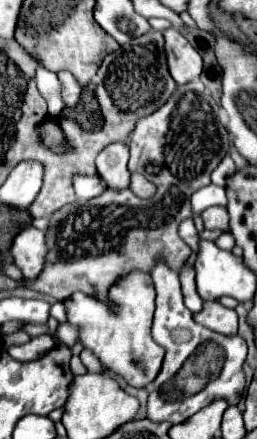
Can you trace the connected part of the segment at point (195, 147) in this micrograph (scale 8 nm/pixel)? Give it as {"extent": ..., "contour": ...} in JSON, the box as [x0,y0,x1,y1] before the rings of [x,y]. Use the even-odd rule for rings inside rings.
{"extent":[26,27,230,303],"contour":[[[172,27],[164,31],[164,39],[168,69],[180,87],[176,87],[160,111],[136,123],[128,163],[132,173],[142,171],[148,181],[158,181],[156,193],[150,199],[140,199],[130,189],[106,189],[96,199],[72,203],[70,207],[62,207],[52,215],[58,217],[58,241],[52,243],[42,275],[36,281],[26,281],[26,285],[40,293],[52,295],[56,301],[64,301],[68,295],[82,291],[90,297],[110,303],[108,289],[118,279],[132,271],[150,273],[160,259],[172,271],[178,271],[192,253],[190,247],[178,237],[178,225],[182,219],[192,219],[190,195],[200,187],[210,185],[210,173],[226,157],[230,143],[228,131],[218,119],[220,105],[206,91],[202,81],[196,79],[204,67],[200,53]],[[168,165],[174,165],[174,173]]]}

